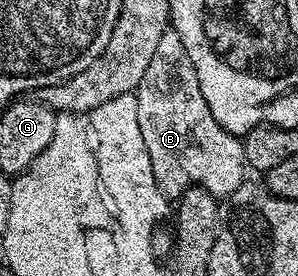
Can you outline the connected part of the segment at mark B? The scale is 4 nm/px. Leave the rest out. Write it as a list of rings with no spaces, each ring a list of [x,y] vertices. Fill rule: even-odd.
[[[168,29],[161,33],[161,41],[157,41],[157,49],[149,60],[149,69],[145,69],[145,77],[141,77],[134,96],[137,101],[137,125],[141,125],[141,138],[145,141],[149,161],[153,165],[155,184],[163,190],[164,195],[178,197],[190,187],[197,186],[205,188],[216,200],[222,201],[248,178],[243,140],[226,131],[217,117],[213,117],[209,105],[205,105],[205,93],[201,93],[197,69],[193,69],[193,61],[189,61],[189,53],[185,53],[185,45],[181,45],[181,37],[175,30]]]

